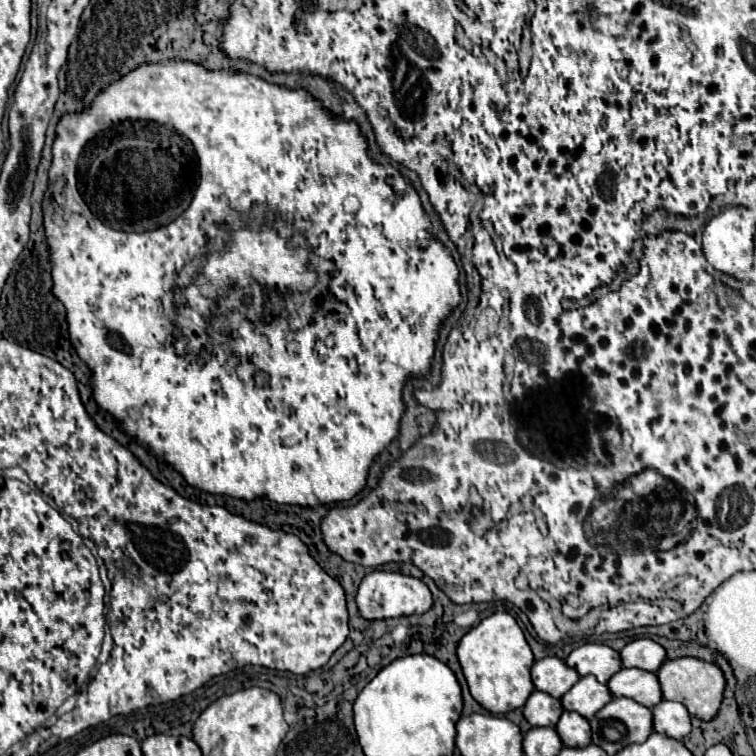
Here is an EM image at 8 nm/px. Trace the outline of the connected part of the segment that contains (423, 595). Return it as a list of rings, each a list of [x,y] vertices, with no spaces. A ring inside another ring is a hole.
[[[372,571],[368,573],[356,593],[356,605],[364,619],[390,619],[390,617],[404,617],[404,615],[422,615],[432,607],[432,595],[428,587],[410,575],[390,573],[390,571]]]

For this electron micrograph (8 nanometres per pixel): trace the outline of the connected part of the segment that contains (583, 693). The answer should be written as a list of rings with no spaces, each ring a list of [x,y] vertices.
[[[594,675],[580,677],[580,681],[562,697],[562,707],[566,711],[576,711],[586,719],[592,719],[604,705],[608,705],[612,693],[606,685],[598,683]]]

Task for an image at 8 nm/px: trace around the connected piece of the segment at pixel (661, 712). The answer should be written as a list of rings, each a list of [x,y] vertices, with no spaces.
[[[662,701],[654,709],[654,729],[660,735],[682,739],[690,733],[690,713],[682,703],[676,701]]]

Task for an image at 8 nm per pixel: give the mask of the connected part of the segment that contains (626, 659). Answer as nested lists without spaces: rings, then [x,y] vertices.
[[[636,639],[630,641],[622,651],[624,667],[638,667],[644,671],[658,671],[660,665],[666,661],[666,649],[652,639]]]

